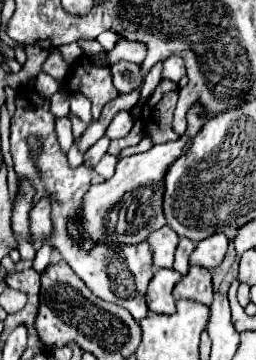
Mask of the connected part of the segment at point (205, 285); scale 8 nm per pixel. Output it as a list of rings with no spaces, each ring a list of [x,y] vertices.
[[[190,267],[188,275],[174,287],[176,299],[192,299],[204,305],[210,305],[214,299],[212,291],[212,273],[208,269]]]

